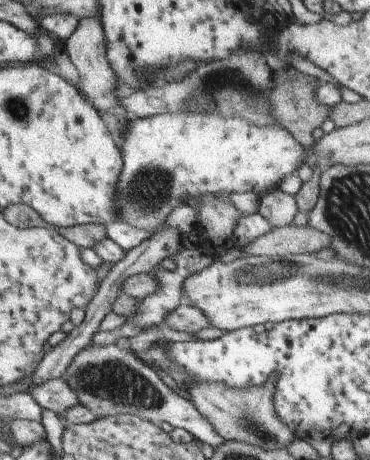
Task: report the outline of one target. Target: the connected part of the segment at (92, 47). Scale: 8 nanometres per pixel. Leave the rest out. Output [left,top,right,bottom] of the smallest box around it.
[64,16,127,128]

